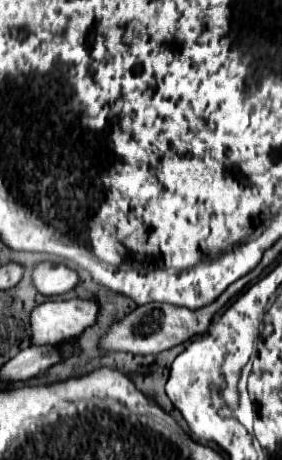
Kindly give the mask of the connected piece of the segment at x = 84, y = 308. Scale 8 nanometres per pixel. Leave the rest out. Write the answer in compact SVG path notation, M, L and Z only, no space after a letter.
M89 299L47 301L33 309L33 345L57 345L97 323L99 303Z

